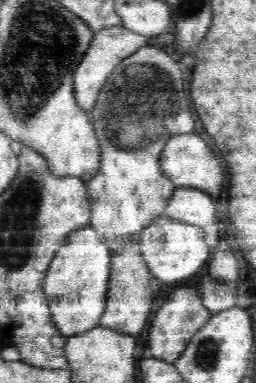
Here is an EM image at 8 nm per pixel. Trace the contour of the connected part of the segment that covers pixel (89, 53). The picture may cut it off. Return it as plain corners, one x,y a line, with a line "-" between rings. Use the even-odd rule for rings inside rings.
112,27
107,30
100,31
93,36
90,48
86,51
84,58
80,61
78,68
74,73
73,92
77,105
84,110
92,110
96,104
102,85
110,76
116,65
127,56
130,56
137,49
142,48
146,44
146,36
128,30
126,27

